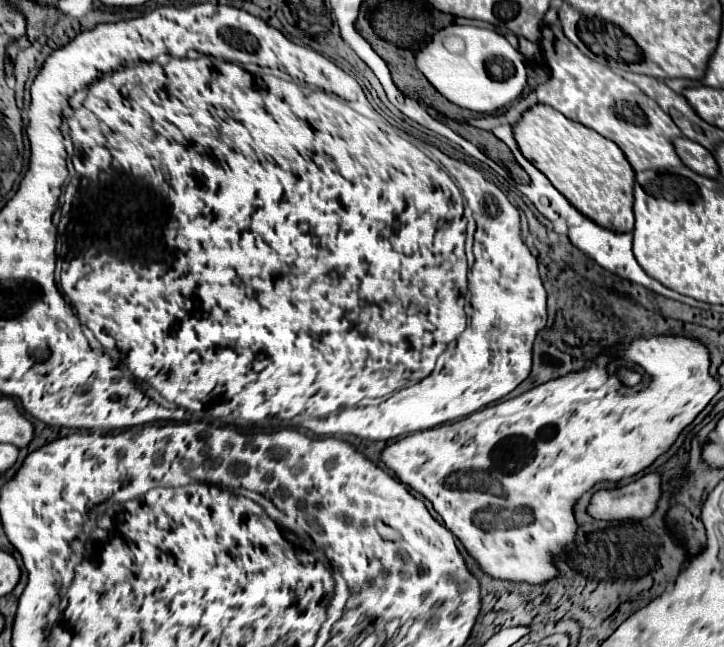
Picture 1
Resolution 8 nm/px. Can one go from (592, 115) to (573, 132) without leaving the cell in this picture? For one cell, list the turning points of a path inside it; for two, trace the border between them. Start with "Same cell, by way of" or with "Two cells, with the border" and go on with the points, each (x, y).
Two cells, with the border (537, 103), (555, 108), (558, 112), (564, 114), (566, 118), (595, 130), (604, 138), (608, 138), (608, 140), (617, 144), (635, 171), (635, 184)

